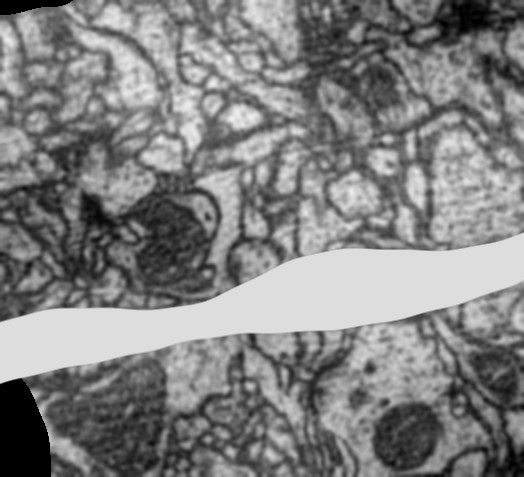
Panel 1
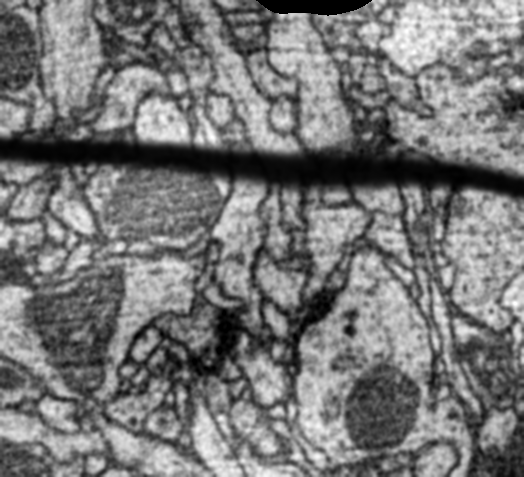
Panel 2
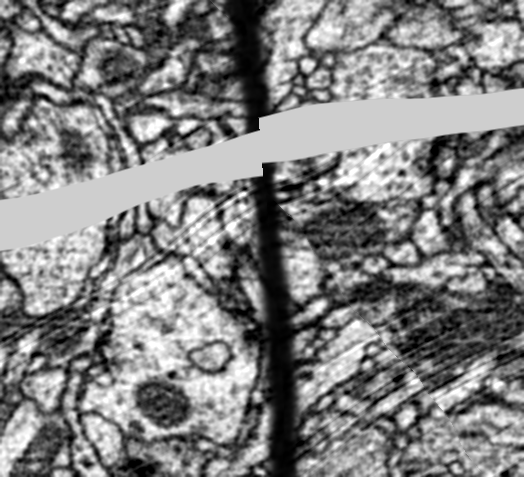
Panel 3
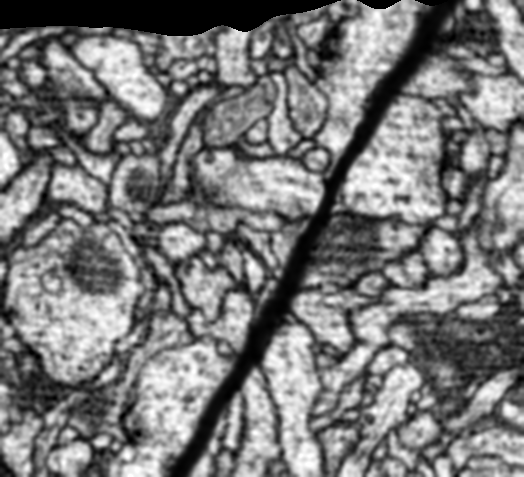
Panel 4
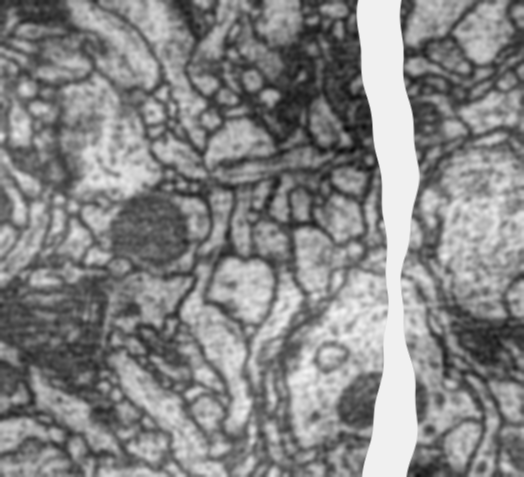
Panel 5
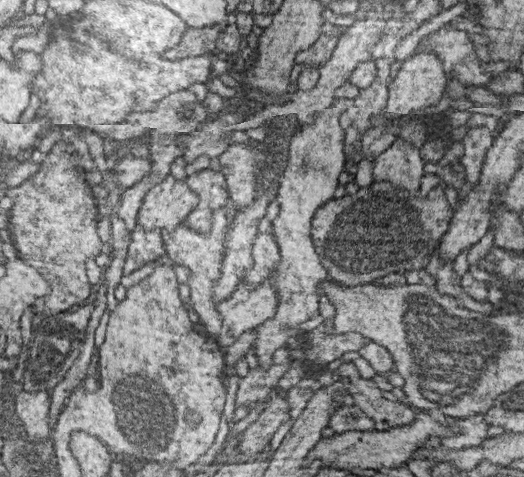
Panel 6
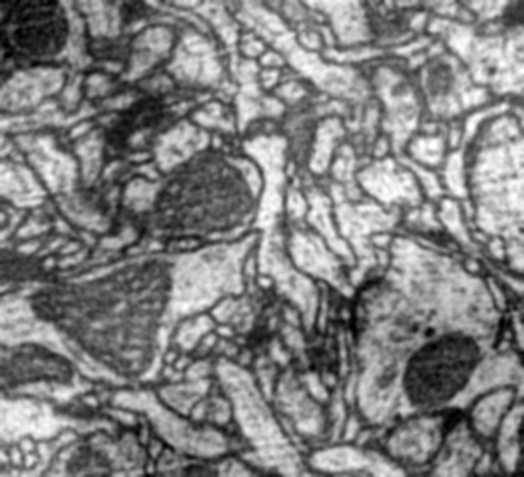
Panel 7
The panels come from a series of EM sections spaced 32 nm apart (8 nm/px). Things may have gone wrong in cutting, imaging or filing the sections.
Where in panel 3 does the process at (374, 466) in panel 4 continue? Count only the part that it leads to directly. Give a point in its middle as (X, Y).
(321, 429)

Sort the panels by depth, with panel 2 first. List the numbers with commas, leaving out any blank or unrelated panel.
2, 6, 7, 1, 5, 3, 4

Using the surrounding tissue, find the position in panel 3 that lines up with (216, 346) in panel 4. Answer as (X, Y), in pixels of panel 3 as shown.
(182, 264)

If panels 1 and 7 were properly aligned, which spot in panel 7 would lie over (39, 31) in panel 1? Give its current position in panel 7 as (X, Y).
(104, 8)

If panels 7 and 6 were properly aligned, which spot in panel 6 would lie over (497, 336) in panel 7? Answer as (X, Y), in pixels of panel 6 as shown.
(99, 373)

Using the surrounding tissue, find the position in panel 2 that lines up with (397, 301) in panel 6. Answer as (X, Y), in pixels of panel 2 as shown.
(132, 271)

